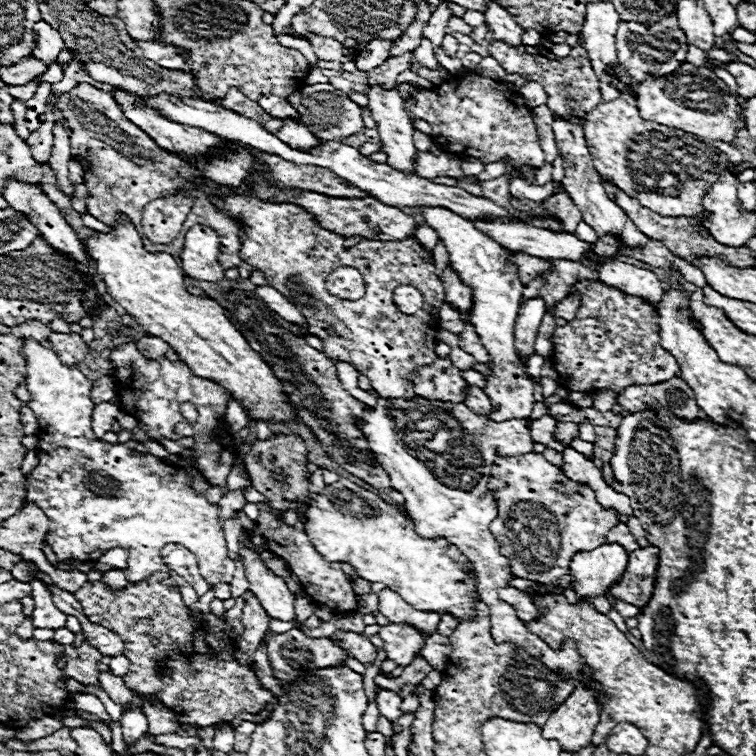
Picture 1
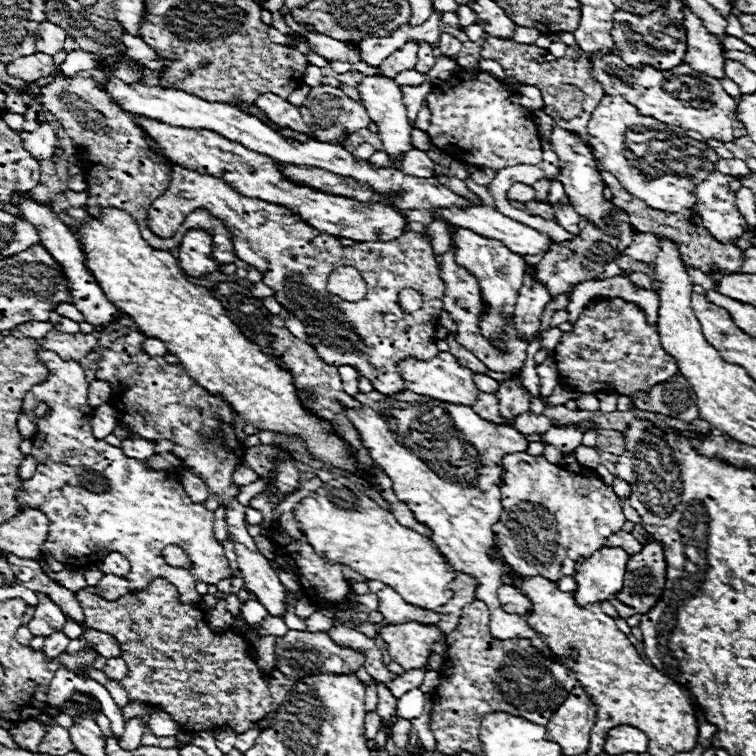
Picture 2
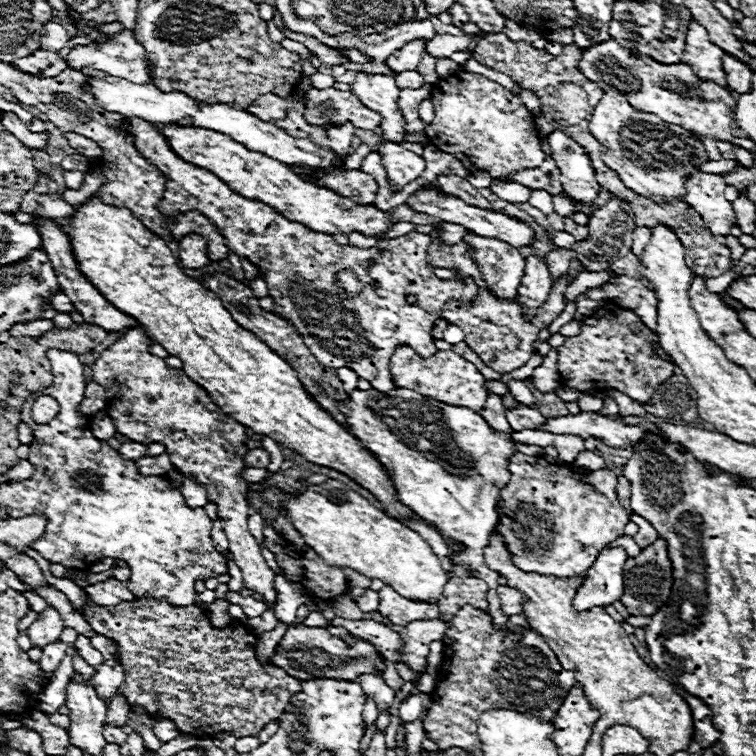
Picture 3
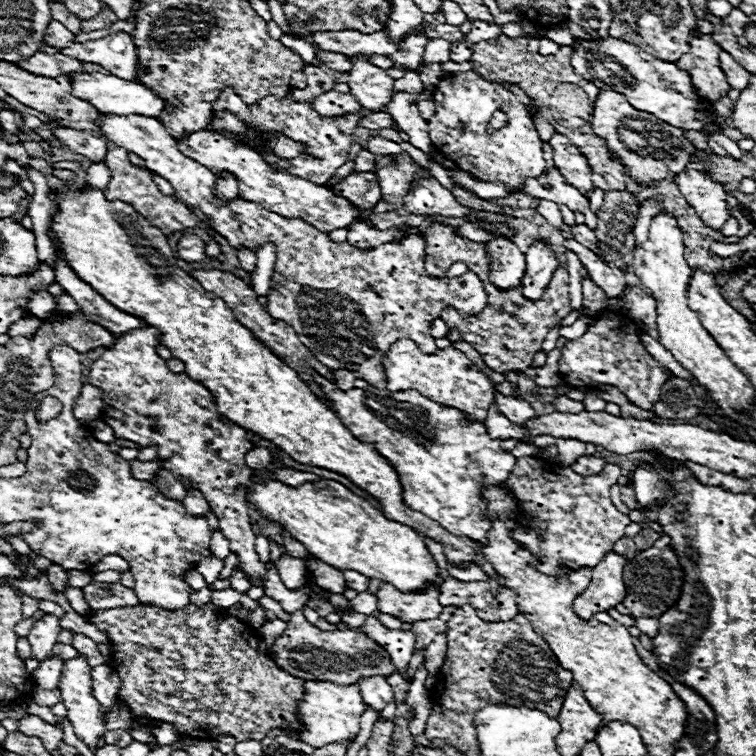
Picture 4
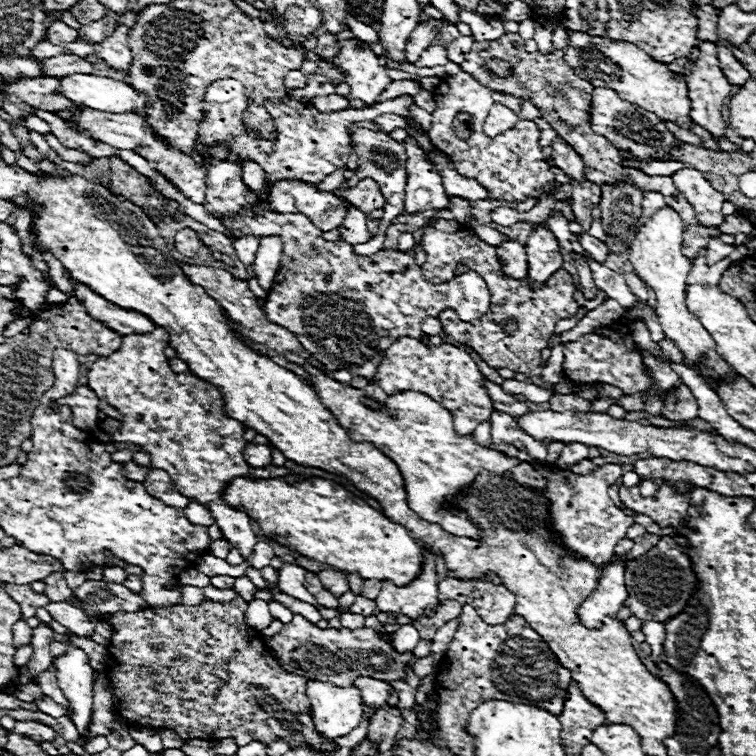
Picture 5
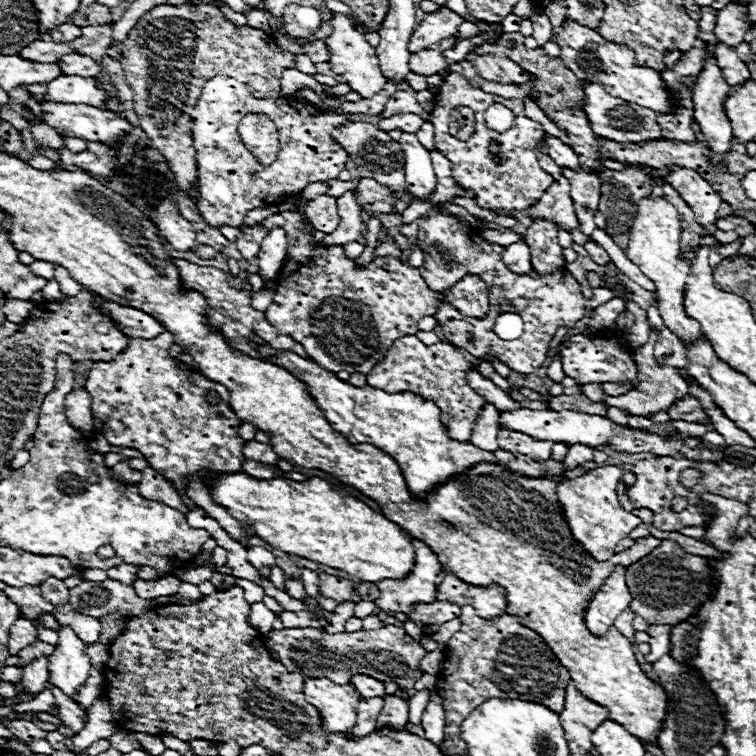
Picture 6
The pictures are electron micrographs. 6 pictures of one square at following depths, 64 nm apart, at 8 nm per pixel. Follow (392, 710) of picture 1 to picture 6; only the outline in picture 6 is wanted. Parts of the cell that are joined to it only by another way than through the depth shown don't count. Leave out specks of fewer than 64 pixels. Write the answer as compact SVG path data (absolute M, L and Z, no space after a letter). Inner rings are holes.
M358 674L358 676L352 676L350 682L354 684L354 688L358 688L358 692L362 692L364 700L368 700L368 698L384 698L386 696L384 682L378 682L378 680L370 678L370 676Z

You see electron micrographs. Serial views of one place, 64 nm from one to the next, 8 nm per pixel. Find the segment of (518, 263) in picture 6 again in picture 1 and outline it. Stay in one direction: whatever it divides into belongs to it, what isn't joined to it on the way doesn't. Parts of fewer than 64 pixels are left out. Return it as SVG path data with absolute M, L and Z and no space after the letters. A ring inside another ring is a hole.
M420 208L426 224L438 234L440 242L446 244L450 254L450 266L474 288L474 304L470 312L470 324L478 332L484 348L488 350L490 374L484 374L486 386L482 388L490 400L494 400L494 412L490 412L490 420L510 420L514 416L530 418L534 406L534 382L524 370L524 362L518 360L514 348L514 318L518 316L518 304L522 298L522 284L516 274L516 266L506 262L502 246L478 232L474 224L448 208Z

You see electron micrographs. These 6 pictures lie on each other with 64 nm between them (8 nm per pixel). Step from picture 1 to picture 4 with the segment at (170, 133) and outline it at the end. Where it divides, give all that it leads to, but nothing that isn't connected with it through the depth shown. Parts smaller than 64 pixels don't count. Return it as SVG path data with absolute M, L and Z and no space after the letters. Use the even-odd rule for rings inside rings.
M198 130L198 132L188 134L184 140L178 140L176 146L180 148L180 152L184 156L190 156L198 164L204 164L214 174L218 174L218 172L232 174L238 180L238 192L242 192L242 196L246 200L264 204L264 208L278 212L280 216L308 220L308 224L314 224L314 228L318 228L320 232L326 232L326 234L332 230L338 230L338 228L350 228L356 220L366 222L372 228L372 222L368 220L370 212L354 208L354 204L350 204L342 196L336 196L326 186L318 186L314 182L302 180L298 176L292 176L288 172L282 172L282 170L266 164L258 152L254 152L252 148L248 148L244 144L234 142L232 138L214 134L210 130Z

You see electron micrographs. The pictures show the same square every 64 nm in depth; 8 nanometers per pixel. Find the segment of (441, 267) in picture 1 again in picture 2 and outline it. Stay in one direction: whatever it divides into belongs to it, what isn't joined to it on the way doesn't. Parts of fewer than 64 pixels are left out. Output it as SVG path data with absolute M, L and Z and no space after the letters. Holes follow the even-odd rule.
M430 222L426 228L428 228L428 232L432 234L434 254L436 254L436 256L442 256L442 254L450 248L450 234L448 234L448 230L446 230L446 224L444 224L444 222Z

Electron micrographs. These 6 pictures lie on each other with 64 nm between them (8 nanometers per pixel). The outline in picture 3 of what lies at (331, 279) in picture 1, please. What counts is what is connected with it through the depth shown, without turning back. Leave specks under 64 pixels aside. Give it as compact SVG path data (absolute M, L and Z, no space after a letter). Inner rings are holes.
M342 270L336 276L338 286L345 290L349 296L358 296L358 292L362 292L362 282L358 280L358 276L354 276L352 270Z

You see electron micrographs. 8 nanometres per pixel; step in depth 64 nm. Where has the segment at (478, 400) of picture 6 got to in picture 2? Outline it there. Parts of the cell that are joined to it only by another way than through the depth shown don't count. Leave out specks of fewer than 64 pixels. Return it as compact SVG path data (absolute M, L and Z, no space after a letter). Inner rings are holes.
M440 352L434 360L428 362L418 362L418 360L404 360L398 364L398 370L402 372L402 378L406 380L406 388L420 394L420 396L430 396L436 400L446 400L450 404L474 404L478 390L472 382L472 370L462 368L456 358L450 352Z

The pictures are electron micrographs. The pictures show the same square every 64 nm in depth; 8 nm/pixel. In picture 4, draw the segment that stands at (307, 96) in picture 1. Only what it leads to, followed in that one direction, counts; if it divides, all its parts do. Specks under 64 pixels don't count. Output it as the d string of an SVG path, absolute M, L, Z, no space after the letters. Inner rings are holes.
M328 90L312 100L312 110L318 112L320 116L346 116L354 112L364 112L364 108L354 100L352 94ZM372 112L372 114L366 114L364 118L360 118L358 126L362 128L368 128L368 130L380 130L380 128L390 128L394 124L392 116L386 114L386 112Z

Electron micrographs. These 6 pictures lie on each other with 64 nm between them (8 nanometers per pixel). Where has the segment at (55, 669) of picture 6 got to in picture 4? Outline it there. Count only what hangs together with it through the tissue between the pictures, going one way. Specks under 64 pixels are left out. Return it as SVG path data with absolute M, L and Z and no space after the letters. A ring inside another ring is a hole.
M86 658L66 660L60 676L62 702L68 708L68 720L74 726L74 734L92 750L98 750L98 740L106 732L100 704L92 694L90 666Z

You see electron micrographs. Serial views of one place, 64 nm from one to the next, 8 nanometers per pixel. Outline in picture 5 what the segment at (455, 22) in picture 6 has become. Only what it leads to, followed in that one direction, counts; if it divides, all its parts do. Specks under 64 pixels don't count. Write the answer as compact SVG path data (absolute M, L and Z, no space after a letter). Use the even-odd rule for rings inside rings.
M432 20L432 22L420 24L418 28L414 28L414 32L410 34L410 40L406 42L406 62L414 64L420 58L420 54L430 46L430 42L436 36L436 24L448 24L448 22L446 20L442 20L442 22Z

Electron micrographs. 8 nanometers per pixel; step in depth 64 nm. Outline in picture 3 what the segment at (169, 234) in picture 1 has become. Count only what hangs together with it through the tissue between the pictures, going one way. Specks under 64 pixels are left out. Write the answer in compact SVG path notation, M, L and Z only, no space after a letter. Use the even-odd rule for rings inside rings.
M128 118L126 122L130 124L130 128L134 132L136 148L154 166L158 166L164 172L164 176L172 182L166 186L166 192L164 192L162 200L158 202L160 214L168 216L170 220L176 220L182 212L200 210L204 216L208 216L224 234L228 248L232 252L236 252L240 258L246 258L260 268L272 296L276 298L274 300L276 312L282 312L290 318L290 322L296 326L296 330L300 332L304 344L312 350L312 354L330 368L342 368L342 366L352 368L360 378L368 380L372 384L372 388L376 388L378 392L390 392L396 388L396 384L390 376L390 358L394 356L396 348L400 344L408 344L420 356L434 356L434 352L438 352L438 348L434 346L432 328L434 328L434 322L440 318L442 306L450 298L470 302L478 292L478 286L470 278L458 282L458 280L442 280L442 278L434 276L434 268L430 268L430 264L426 260L428 246L432 244L432 238L428 234L420 236L420 232L410 232L410 234L404 234L404 236L398 236L392 240L380 240L372 248L340 246L334 242L334 238L330 234L314 232L312 228L308 228L300 222L288 220L280 212L274 212L274 208L270 208L268 204L262 204L258 200L250 200L250 198L236 194L234 190L230 190L228 184L224 184L212 172L180 160L170 150L166 138L156 130L156 126L152 122L146 122L142 118ZM344 268L352 268L358 274L360 282L364 284L364 290L358 298L348 298L334 282L334 274ZM406 294L416 294L416 298L418 298L416 306L406 304Z

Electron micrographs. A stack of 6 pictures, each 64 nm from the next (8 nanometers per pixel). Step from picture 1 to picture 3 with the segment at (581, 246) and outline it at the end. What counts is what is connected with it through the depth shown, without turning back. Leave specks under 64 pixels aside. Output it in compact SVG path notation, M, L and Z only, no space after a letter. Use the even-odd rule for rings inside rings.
M420 190L420 192L414 192L408 202L406 202L414 212L424 212L424 214L430 214L434 218L440 218L444 222L452 222L452 224L460 224L460 226L466 226L466 230L474 232L474 234L480 234L480 236L486 236L486 238L498 238L498 240L506 240L512 248L526 248L530 244L536 242L536 234L530 226L522 224L522 222L516 222L512 218L508 218L506 214L502 212L494 212L494 210L484 210L484 208L476 208L476 206L470 206L454 196L448 196L448 194L442 194L438 196L434 190Z

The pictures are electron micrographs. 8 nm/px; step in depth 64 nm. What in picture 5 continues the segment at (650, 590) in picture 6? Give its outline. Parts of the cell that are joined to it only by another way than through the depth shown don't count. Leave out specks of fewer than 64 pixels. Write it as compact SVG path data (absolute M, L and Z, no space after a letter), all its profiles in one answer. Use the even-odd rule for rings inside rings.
M662 536L650 552L626 562L626 588L630 592L626 608L630 608L636 618L664 622L684 610L696 588L696 576L690 568L690 558L680 550L676 540L672 536Z

